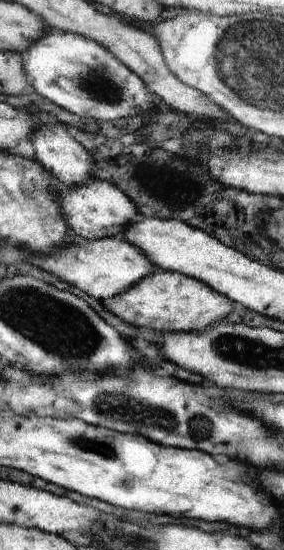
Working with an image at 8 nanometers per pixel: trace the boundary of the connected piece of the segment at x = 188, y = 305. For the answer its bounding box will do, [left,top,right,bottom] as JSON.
[109,269,233,332]

